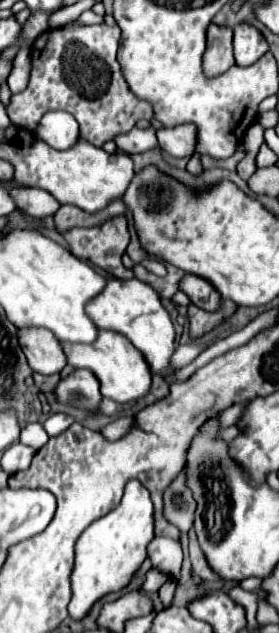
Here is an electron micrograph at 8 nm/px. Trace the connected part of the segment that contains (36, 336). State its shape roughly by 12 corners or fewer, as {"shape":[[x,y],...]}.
{"shape":[[19,329],[29,367],[41,375],[67,363],[55,335]]}

